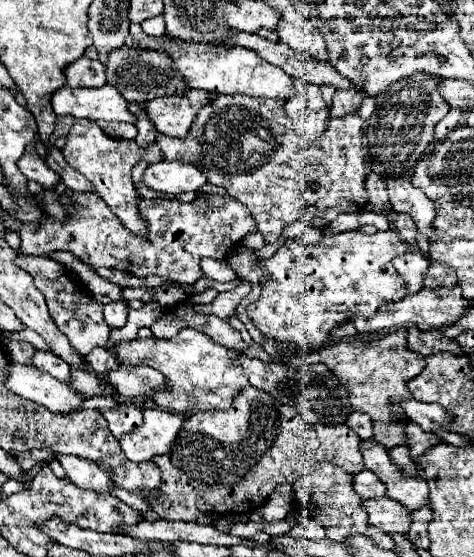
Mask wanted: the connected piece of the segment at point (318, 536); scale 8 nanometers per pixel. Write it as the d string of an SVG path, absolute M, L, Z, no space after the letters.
M303 519L297 527L289 531L289 537L295 539L309 539L309 541L321 541L325 539L325 531L321 523L315 523L315 519Z

